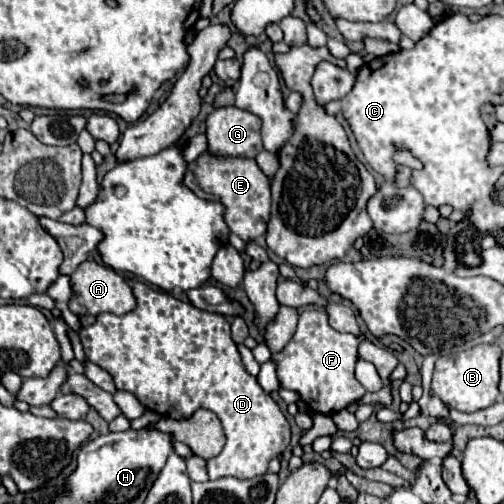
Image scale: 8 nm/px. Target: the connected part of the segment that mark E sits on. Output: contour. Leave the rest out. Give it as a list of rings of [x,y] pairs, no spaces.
[[[203,152],[195,162],[189,164],[185,174],[185,184],[203,200],[209,200],[209,194],[219,200],[227,212],[225,222],[229,230],[243,240],[255,240],[257,236],[267,232],[269,208],[271,208],[271,192],[269,178],[257,166],[253,158],[241,156],[215,156],[211,152]]]

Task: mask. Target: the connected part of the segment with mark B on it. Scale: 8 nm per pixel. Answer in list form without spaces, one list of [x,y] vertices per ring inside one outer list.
[[[479,344],[459,354],[441,356],[435,362],[435,374],[431,384],[431,394],[439,396],[447,406],[461,410],[461,412],[475,412],[481,408],[491,406],[497,396],[499,384],[499,358],[503,350],[499,344]]]

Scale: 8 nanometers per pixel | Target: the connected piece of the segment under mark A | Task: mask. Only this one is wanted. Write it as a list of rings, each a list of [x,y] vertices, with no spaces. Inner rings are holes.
[[[87,260],[83,264],[79,264],[79,268],[71,274],[71,288],[73,288],[73,296],[69,300],[69,310],[77,316],[97,316],[101,312],[113,312],[117,316],[127,314],[135,308],[135,296],[131,286],[125,282],[123,276],[119,276],[117,272],[113,272],[107,266],[97,264],[95,260]]]

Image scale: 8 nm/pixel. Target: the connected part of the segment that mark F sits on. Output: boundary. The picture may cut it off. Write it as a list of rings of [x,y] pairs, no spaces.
[[[305,310],[299,314],[299,324],[289,340],[289,344],[273,354],[277,362],[277,378],[279,386],[287,390],[295,390],[301,394],[303,402],[319,414],[335,414],[359,400],[365,394],[365,388],[357,382],[353,370],[357,362],[357,350],[361,344],[361,336],[349,332],[337,332],[327,324],[327,314],[323,310]]]

